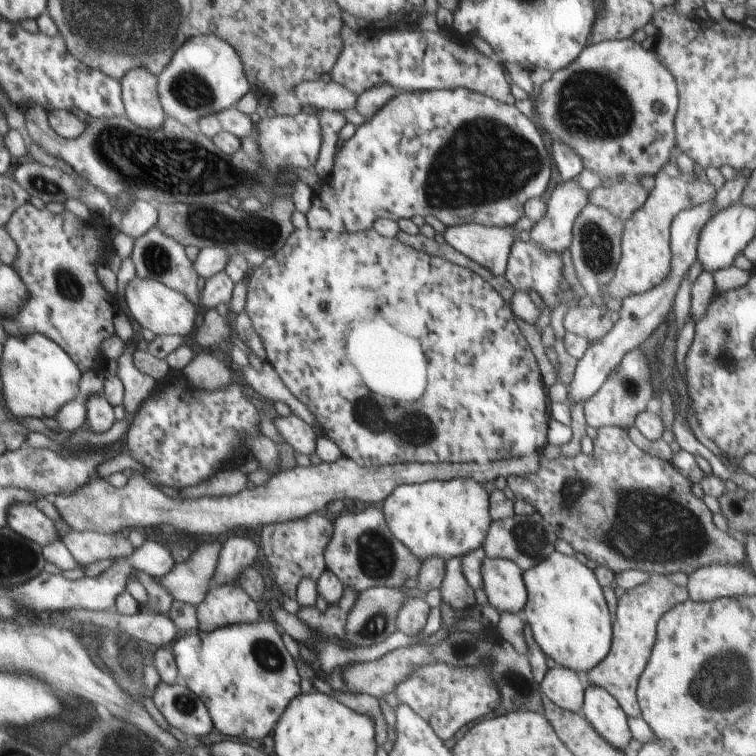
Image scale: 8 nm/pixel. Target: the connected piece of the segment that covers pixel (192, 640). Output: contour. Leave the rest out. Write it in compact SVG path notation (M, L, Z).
M257 620L253 623L234 623L209 633L188 633L177 640L172 652L176 659L180 680L208 709L213 726L224 736L240 740L260 740L268 736L289 702L301 694L296 661L284 644L282 635L272 621Z

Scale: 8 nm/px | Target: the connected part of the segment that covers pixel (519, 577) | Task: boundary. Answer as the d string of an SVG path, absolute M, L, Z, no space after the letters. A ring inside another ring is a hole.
M486 557L481 568L482 589L500 613L521 614L527 603L523 572L508 559Z

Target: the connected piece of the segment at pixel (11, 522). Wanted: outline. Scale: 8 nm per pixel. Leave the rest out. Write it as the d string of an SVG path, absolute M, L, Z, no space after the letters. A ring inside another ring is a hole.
M24 501L8 507L6 513L7 526L38 543L41 547L60 538L59 524L53 524L34 502Z

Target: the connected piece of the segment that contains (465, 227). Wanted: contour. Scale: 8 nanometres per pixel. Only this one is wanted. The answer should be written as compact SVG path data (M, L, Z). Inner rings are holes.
M464 223L445 228L445 242L464 256L502 276L517 233L504 227L489 227L480 223Z

